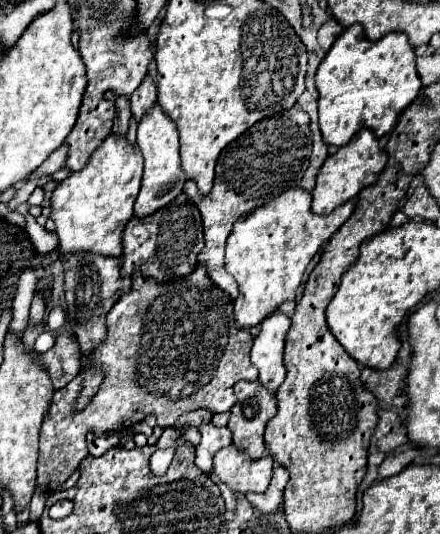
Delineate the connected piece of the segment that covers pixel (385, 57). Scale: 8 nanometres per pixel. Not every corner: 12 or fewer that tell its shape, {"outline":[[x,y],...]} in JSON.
{"outline":[[356,23],[316,73],[328,145],[390,133],[418,97],[404,33]]}

